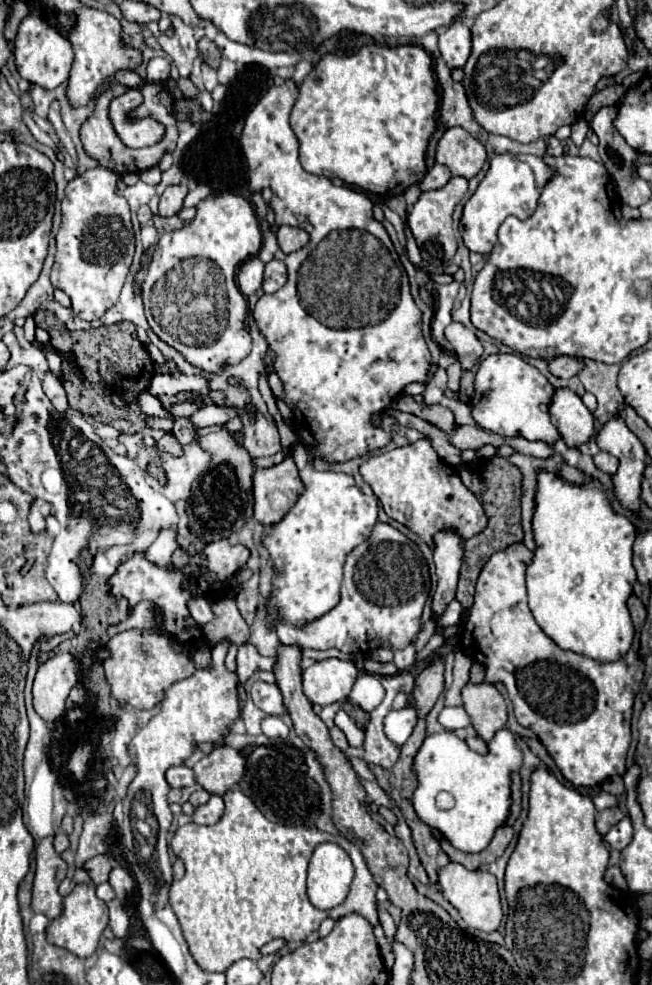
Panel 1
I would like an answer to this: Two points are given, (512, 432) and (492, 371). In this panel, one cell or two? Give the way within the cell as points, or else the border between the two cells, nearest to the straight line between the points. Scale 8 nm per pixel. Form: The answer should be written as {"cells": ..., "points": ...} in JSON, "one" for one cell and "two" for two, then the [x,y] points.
{"cells":"one","points":[[499,378]]}

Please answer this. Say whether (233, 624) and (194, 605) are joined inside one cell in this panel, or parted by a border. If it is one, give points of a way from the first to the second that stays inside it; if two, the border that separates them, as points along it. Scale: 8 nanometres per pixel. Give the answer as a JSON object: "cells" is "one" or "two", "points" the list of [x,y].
{"cells":"two","points":[[202,627],[206,626],[209,622],[212,622],[212,603]]}

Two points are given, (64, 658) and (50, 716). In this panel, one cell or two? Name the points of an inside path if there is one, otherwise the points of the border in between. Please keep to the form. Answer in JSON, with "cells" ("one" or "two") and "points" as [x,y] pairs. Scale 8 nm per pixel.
{"cells":"one","points":[[58,676]]}

